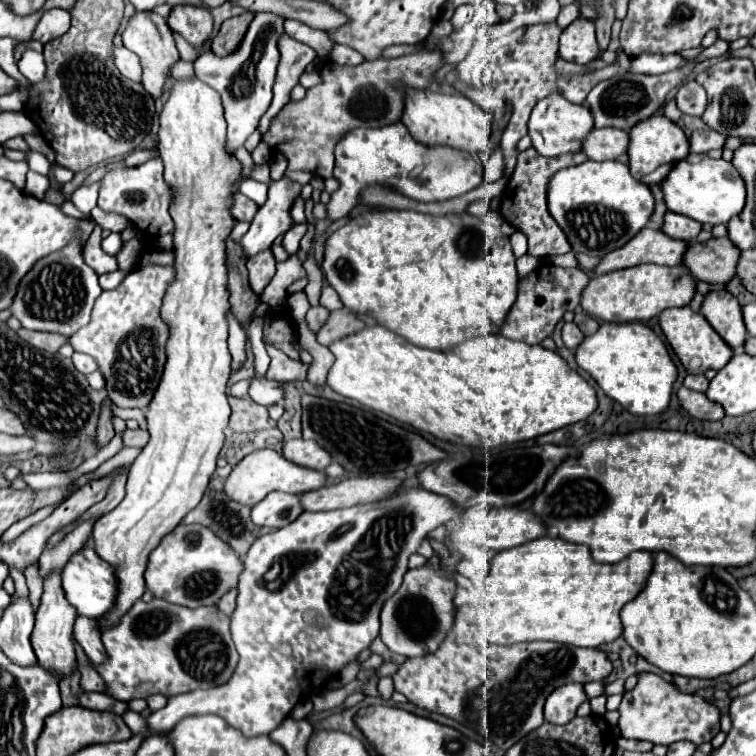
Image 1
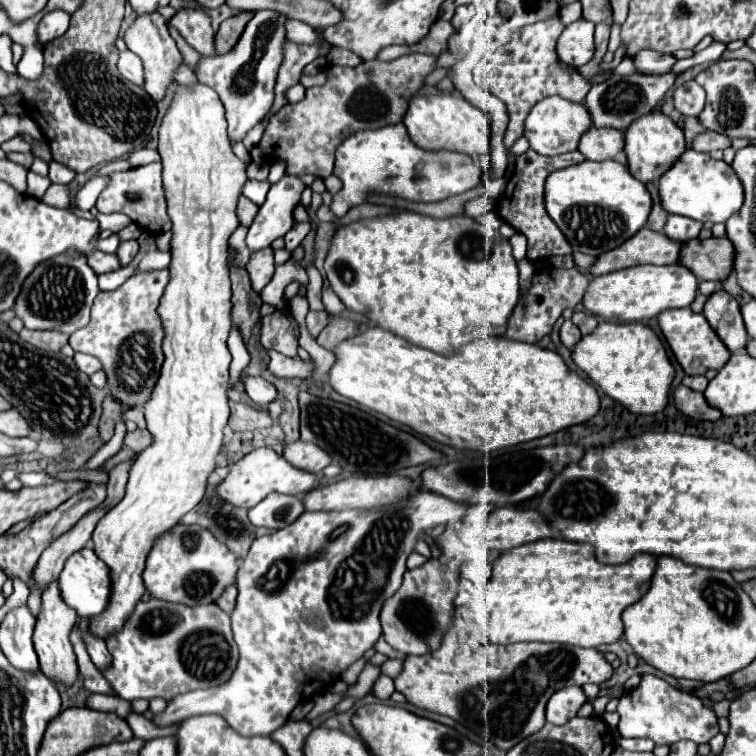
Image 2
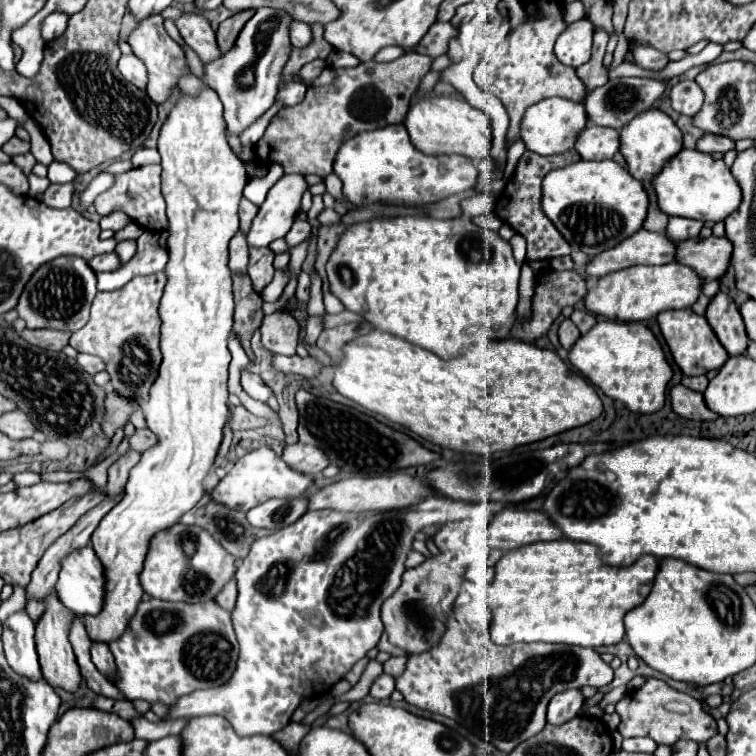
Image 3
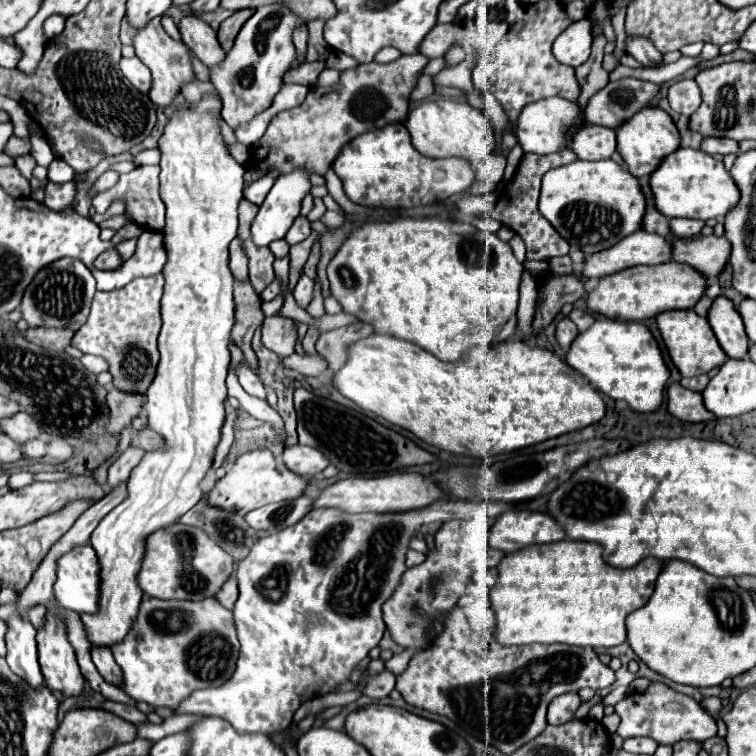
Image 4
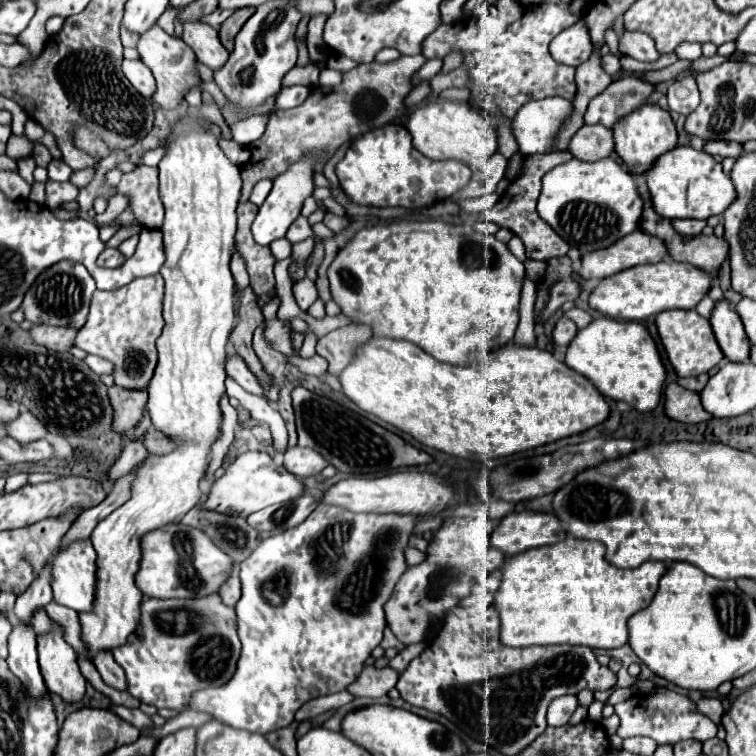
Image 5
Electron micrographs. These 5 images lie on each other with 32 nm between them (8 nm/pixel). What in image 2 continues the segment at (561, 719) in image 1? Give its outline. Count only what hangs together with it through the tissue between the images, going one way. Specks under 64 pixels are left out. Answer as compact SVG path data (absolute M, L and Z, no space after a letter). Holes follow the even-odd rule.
M562 688L560 692L552 694L548 704L546 704L546 720L550 724L566 724L572 720L578 712L578 708L586 702L588 698L584 696L582 688Z

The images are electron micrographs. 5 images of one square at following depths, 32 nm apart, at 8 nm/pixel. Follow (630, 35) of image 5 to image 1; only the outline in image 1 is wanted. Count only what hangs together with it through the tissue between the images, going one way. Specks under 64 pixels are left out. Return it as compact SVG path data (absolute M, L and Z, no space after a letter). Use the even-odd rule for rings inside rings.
M640 54L636 60L632 60L632 72L642 74L664 74L674 68L678 68L686 58L680 54Z

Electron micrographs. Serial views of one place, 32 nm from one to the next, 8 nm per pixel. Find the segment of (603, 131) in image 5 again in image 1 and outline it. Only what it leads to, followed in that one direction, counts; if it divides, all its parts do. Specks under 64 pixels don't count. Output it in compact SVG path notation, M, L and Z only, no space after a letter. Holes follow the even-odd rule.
M594 128L586 136L582 150L590 160L616 160L628 152L628 132L620 128Z

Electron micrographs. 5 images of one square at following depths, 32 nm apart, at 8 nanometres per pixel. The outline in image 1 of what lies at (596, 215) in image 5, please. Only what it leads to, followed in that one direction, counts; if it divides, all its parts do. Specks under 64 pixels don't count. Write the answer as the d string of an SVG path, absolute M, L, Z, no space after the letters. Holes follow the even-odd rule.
M586 160L578 166L564 168L556 172L548 184L548 210L552 218L556 218L558 226L568 236L568 242L576 254L588 254L596 258L604 258L608 252L622 248L628 240L632 240L650 220L654 210L654 196L648 186L634 180L628 166L612 160L612 162L592 162Z

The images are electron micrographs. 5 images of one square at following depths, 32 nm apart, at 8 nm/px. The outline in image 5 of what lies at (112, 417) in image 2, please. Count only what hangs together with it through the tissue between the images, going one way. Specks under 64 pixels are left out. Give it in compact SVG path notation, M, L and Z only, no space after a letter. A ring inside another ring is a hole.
M118 386L108 388L108 398L114 410L114 418L112 418L112 430L114 432L124 432L126 426L136 424L142 418L142 410L146 404L146 390L144 392L136 392L136 390L124 390Z

